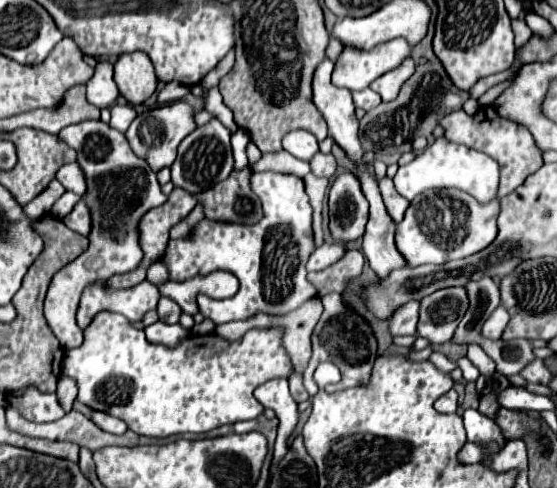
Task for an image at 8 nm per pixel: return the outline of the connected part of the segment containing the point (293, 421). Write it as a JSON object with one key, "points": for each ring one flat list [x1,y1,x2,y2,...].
{"points":[[269,379,263,385,257,387,255,399,263,407,271,407,277,417,279,417,279,433,277,441,273,447,273,461,271,461,271,471,279,463,279,457,283,457,289,451,289,437,293,435,297,423,299,423,299,411,297,411,297,401,289,393,287,379]]}

